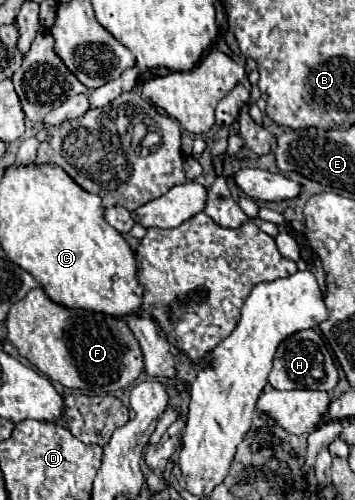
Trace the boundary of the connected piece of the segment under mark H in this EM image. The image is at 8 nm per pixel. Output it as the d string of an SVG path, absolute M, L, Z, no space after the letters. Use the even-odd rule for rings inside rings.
M302 330L286 338L274 356L274 368L268 382L276 390L324 390L332 392L338 384L338 368L316 330Z

